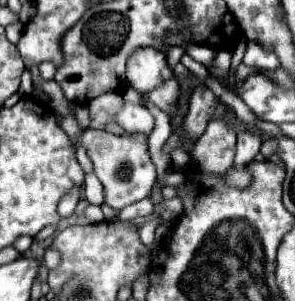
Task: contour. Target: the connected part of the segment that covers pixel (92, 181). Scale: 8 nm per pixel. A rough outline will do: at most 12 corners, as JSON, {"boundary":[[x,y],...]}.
{"boundary":[[94,172],[85,175],[86,199],[102,205],[103,186]]}

